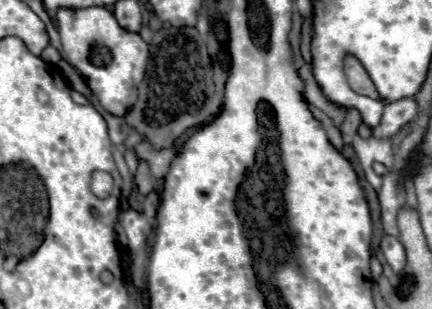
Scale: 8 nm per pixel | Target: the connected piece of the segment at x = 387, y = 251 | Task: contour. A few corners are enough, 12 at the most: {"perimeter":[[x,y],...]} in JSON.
{"perimeter":[[384,235],[380,247],[396,275],[406,267],[406,253],[396,237]]}

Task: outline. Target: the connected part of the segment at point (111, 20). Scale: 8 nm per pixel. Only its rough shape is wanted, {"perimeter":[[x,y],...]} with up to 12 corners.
{"perimeter":[[60,7],[66,61],[108,113],[136,103],[148,45],[106,7]]}

